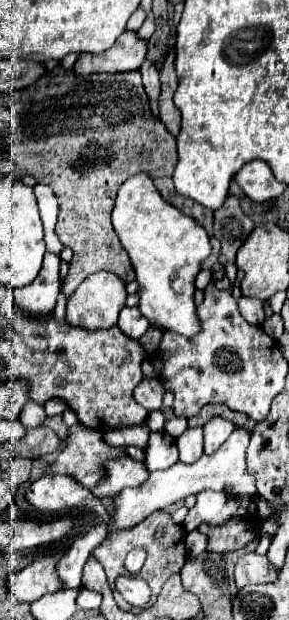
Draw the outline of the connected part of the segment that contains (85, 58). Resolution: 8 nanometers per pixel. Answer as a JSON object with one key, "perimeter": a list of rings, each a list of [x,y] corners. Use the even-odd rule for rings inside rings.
{"perimeter":[[[124,32],[110,50],[102,54],[80,54],[74,72],[88,76],[96,72],[128,72],[138,70],[146,58],[146,42],[138,40],[134,32]]]}

